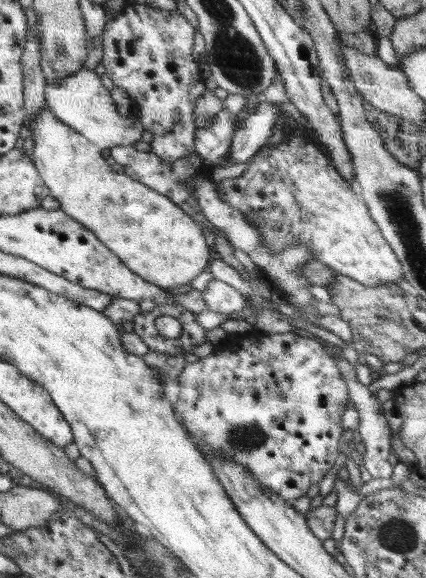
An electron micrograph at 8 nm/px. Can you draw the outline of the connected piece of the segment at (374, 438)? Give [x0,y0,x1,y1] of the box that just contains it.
[331,354,393,479]

